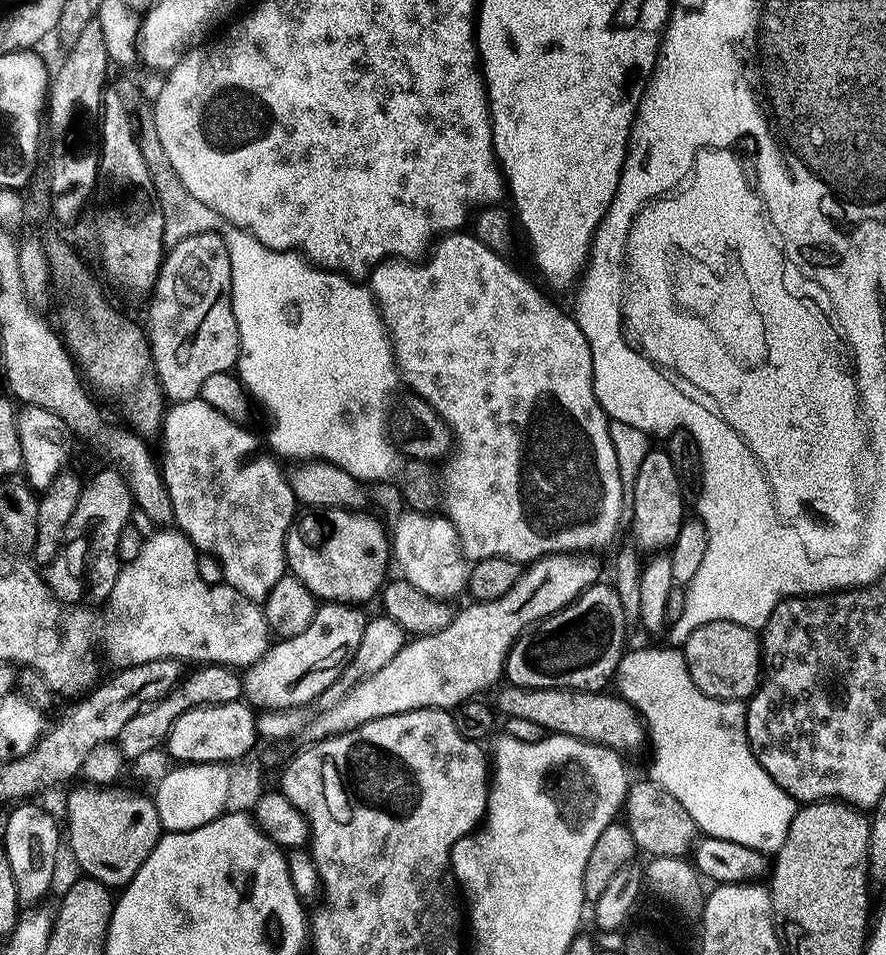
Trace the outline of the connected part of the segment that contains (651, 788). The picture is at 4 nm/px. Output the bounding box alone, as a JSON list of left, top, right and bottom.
[622,778,698,858]

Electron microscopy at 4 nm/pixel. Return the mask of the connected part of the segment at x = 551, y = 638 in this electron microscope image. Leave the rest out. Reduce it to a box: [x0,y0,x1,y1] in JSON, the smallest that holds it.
[504,582,626,692]

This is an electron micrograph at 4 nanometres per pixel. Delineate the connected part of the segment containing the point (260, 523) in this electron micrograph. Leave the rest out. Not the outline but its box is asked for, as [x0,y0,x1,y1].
[162,398,298,602]

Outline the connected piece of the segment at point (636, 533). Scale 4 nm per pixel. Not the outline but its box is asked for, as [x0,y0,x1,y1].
[630,447,685,554]

